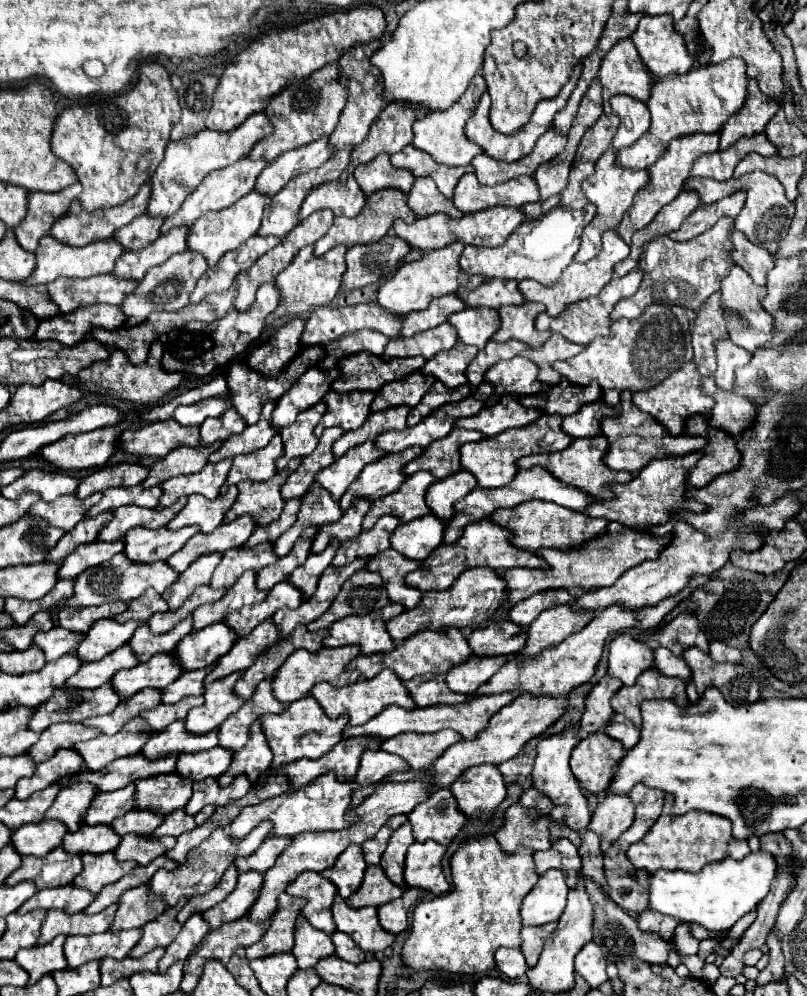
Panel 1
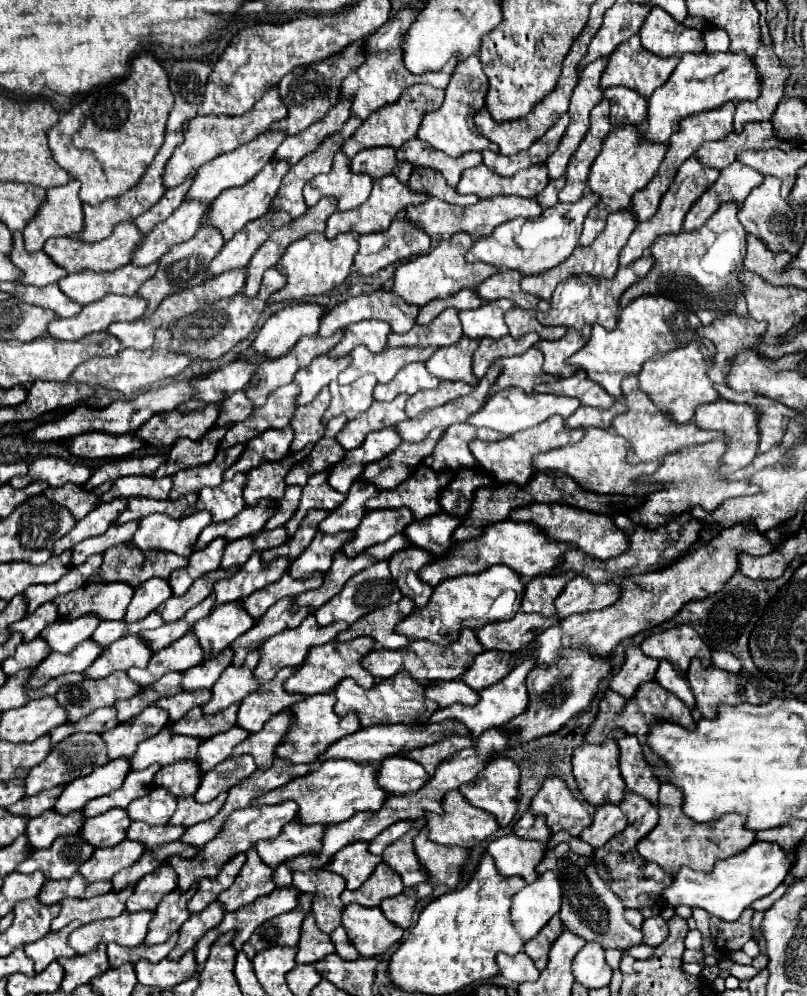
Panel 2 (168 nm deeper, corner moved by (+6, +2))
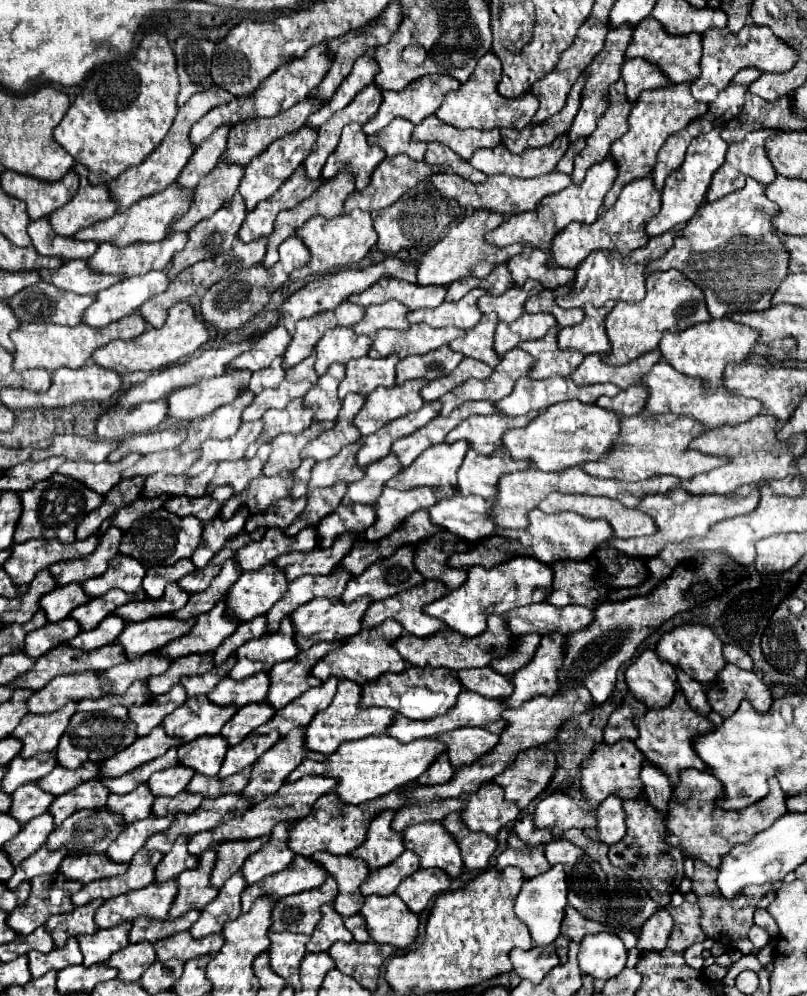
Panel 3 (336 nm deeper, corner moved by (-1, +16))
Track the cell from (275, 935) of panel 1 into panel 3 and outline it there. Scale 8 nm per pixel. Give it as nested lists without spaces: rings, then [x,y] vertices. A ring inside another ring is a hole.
[[[329,876],[315,892],[301,892],[299,896],[285,896],[273,908],[271,932],[301,932],[313,934],[321,920],[321,906],[333,902],[339,894],[337,882]]]

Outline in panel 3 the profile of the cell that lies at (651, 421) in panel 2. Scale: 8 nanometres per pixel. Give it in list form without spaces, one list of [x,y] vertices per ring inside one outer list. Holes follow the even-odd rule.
[[[665,360],[655,364],[655,368],[651,368],[651,372],[647,376],[643,376],[643,384],[651,392],[645,410],[649,410],[653,414],[669,414],[669,412],[673,412],[673,414],[687,414],[687,416],[693,416],[695,420],[699,420],[707,430],[711,430],[715,426],[721,426],[721,424],[747,422],[747,420],[751,420],[753,416],[757,416],[763,410],[761,400],[737,396],[737,394],[727,392],[725,388],[719,388],[713,394],[707,392],[701,378],[683,376],[673,366],[669,366]]]

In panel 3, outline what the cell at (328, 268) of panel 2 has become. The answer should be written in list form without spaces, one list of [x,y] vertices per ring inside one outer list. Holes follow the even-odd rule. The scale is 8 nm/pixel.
[[[353,210],[351,214],[341,214],[337,218],[323,218],[323,216],[309,218],[297,230],[297,236],[303,238],[303,242],[307,244],[309,252],[311,252],[310,274],[308,276],[316,276],[316,274],[321,276],[321,274],[327,274],[335,268],[353,266],[353,264],[361,262],[377,242],[377,232],[373,228],[371,212],[363,212],[363,210]]]

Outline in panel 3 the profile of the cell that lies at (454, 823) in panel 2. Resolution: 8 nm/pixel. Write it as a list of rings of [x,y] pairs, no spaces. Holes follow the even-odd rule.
[[[483,784],[479,792],[463,796],[467,808],[463,810],[463,822],[473,832],[483,832],[491,838],[499,834],[499,830],[519,816],[519,806],[511,804],[503,798],[501,786]]]

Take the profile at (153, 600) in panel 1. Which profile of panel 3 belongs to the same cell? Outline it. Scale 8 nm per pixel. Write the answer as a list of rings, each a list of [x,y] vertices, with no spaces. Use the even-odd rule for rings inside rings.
[[[189,558],[179,560],[173,566],[167,566],[167,568],[149,568],[147,576],[143,580],[143,590],[147,592],[149,598],[161,598],[163,592],[165,592],[165,586],[169,582],[177,582],[177,580],[181,580],[185,574],[189,574],[193,570],[195,570],[195,566],[193,566],[193,562]]]

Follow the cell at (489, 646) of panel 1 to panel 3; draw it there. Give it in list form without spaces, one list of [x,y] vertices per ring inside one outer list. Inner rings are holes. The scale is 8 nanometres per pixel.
[[[549,602],[531,604],[527,608],[515,608],[515,612],[503,614],[509,624],[509,630],[515,636],[523,636],[529,632],[539,632],[545,636],[547,632],[563,632],[573,634],[585,630],[595,614],[587,606],[563,606],[557,608]]]

